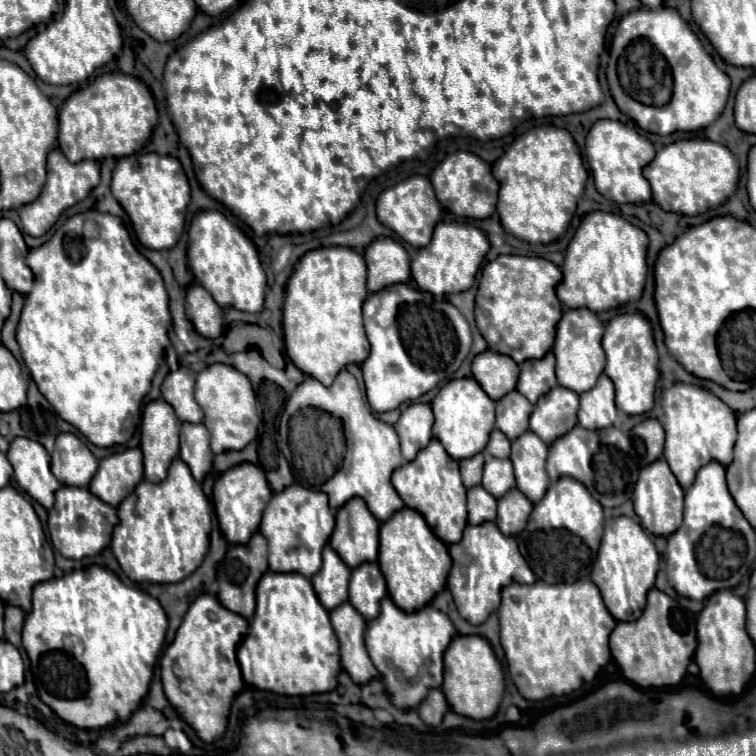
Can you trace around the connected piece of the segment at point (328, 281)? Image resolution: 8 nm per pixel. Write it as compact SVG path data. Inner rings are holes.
M321 247L305 253L289 283L283 305L285 349L291 361L323 385L331 385L347 363L361 365L369 355L361 305L367 297L367 267L351 247Z

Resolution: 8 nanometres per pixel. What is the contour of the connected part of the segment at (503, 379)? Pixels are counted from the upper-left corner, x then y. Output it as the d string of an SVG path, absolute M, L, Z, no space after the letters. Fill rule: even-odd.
M487 349L473 359L471 369L473 369L473 377L479 381L483 391L493 401L499 401L501 397L511 393L517 385L519 367L507 355Z

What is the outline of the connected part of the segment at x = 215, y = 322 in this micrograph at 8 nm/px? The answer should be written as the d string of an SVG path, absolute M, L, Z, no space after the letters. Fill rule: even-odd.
M191 285L187 289L185 300L186 317L193 321L195 329L205 337L219 337L223 331L223 313L221 307L213 301L213 297L201 287Z

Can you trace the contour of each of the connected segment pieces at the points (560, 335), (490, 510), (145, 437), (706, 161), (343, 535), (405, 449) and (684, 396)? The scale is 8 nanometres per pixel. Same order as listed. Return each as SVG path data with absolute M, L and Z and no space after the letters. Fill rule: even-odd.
M565 309L561 321L557 323L557 335L553 353L557 357L557 381L575 393L585 393L597 381L605 367L605 353L601 347L605 327L595 313L589 309Z
M481 485L467 491L467 511L469 511L469 523L479 525L483 521L495 521L495 505L497 499L487 493Z
M163 399L147 403L143 409L141 451L145 479L151 483L163 481L167 467L179 453L179 419Z
M681 139L659 149L655 159L643 169L643 175L651 183L653 201L661 209L681 215L697 215L721 205L733 195L737 189L739 165L735 155L721 143L709 139ZM685 167L689 167L689 173L685 173Z
M353 497L337 511L337 523L329 545L353 569L363 561L377 561L377 535L379 521L371 517L371 511L361 497Z
M411 403L395 423L395 431L401 441L401 455L405 461L413 461L419 449L431 439L433 411L427 403Z
M675 383L667 391L663 391L661 407L665 413L663 427L667 433L663 455L683 489L691 487L697 469L701 469L709 461L715 459L725 467L731 463L735 437L737 437L737 425L735 425L737 417L735 411L731 411L719 397L695 385Z

